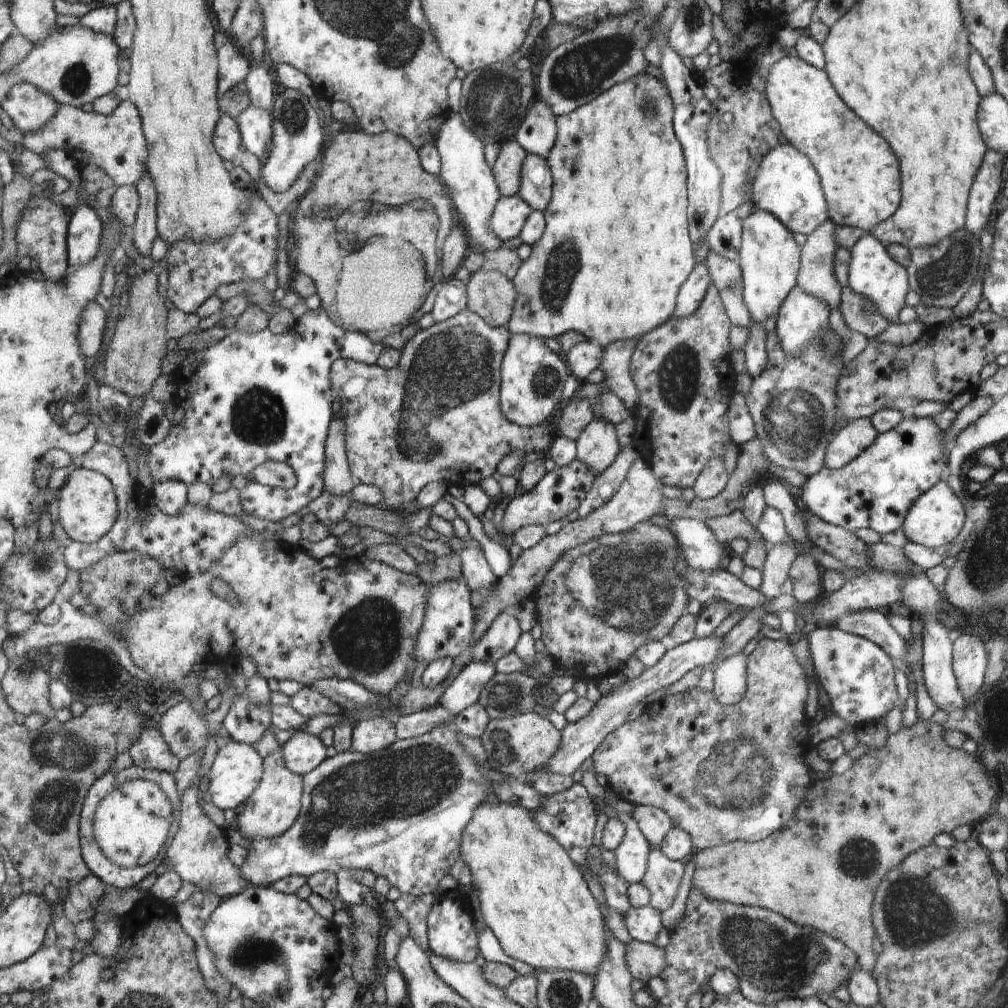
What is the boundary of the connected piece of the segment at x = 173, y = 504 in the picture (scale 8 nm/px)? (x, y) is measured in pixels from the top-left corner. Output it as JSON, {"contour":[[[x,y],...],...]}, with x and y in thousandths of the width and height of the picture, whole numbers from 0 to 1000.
{"contour":[[[165,476],[154,478],[151,485],[155,498],[165,510],[179,512],[188,498],[188,481],[181,476]]]}

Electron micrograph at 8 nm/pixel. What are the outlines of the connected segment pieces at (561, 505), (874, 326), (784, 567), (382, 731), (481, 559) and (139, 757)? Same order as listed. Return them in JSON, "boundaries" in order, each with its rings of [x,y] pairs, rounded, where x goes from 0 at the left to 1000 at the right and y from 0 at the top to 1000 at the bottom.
{"boundaries":[[[[569,454],[560,462],[552,463],[549,467],[542,469],[542,472],[525,489],[509,494],[501,505],[496,524],[503,534],[509,534],[513,525],[520,521],[536,520],[536,522],[542,523],[552,516],[561,517],[562,512],[575,502],[583,490],[583,486],[587,484],[591,473],[592,471],[585,469],[583,462],[576,459],[573,454]]],[[[842,283],[834,285],[832,307],[839,325],[853,329],[861,336],[870,336],[883,323],[883,317],[871,310],[871,306],[861,296],[849,292]]],[[[780,540],[764,542],[761,547],[753,586],[765,595],[775,590],[777,580],[783,574],[783,565],[793,549],[788,542]]],[[[365,712],[351,717],[349,743],[363,747],[373,747],[377,742],[385,743],[393,734],[394,724],[383,712]]],[[[466,532],[461,538],[462,542],[458,544],[455,553],[458,561],[457,572],[460,573],[462,581],[465,581],[467,586],[490,581],[494,577],[494,573],[486,565],[479,544]]],[[[157,722],[144,723],[140,735],[129,742],[135,759],[174,769],[180,763],[180,752],[173,748],[172,741]]]]}

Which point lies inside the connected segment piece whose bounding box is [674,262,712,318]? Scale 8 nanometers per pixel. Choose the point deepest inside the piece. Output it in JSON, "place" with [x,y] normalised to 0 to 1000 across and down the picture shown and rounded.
{"place":[687,291]}

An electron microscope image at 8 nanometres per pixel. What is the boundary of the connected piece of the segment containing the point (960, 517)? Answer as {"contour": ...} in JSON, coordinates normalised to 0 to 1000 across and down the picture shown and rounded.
{"contour":[[[938,476],[927,481],[921,489],[918,489],[909,500],[903,505],[901,512],[898,514],[894,525],[897,527],[897,532],[903,538],[915,540],[921,544],[931,545],[933,542],[942,540],[954,526],[956,520],[956,504],[954,498],[946,490],[945,483]]]}

